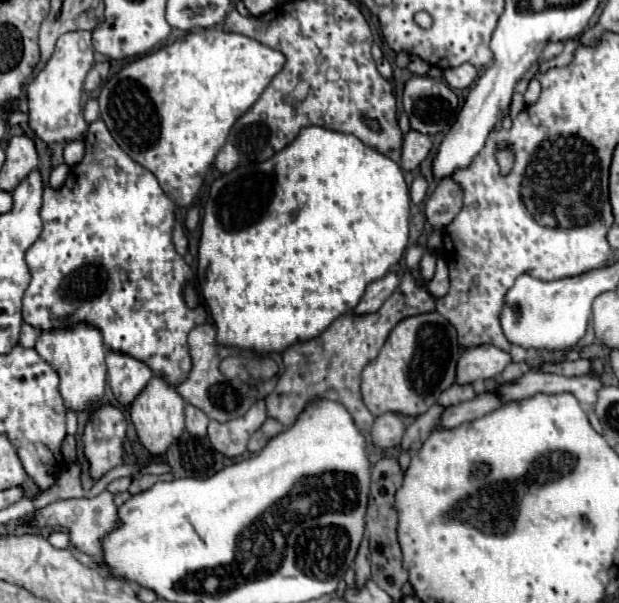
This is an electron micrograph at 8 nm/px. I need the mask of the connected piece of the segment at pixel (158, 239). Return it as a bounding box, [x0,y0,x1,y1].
[23,121,209,385]

